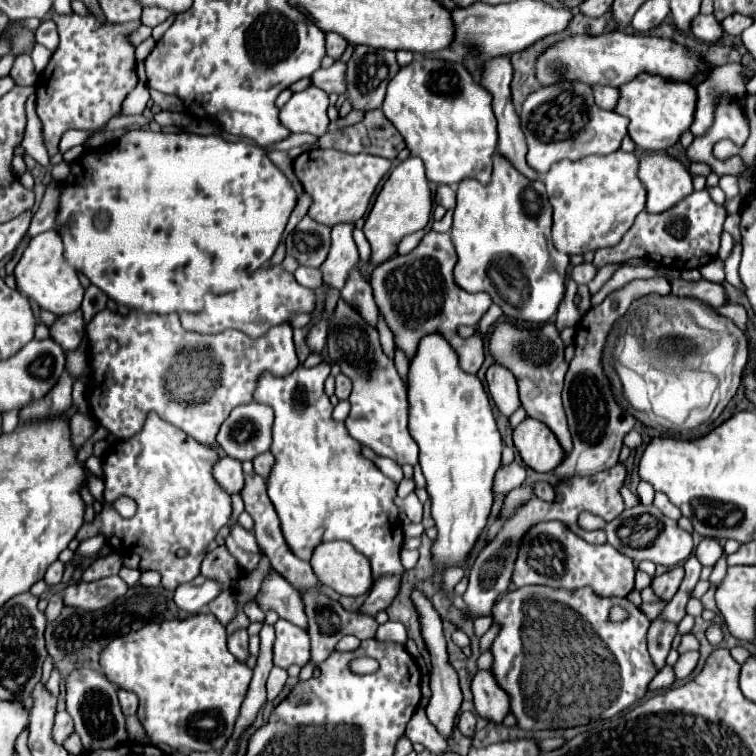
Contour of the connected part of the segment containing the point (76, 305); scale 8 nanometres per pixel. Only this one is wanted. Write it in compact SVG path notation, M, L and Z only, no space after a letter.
M57 230L41 232L29 242L29 246L25 248L15 268L15 278L17 278L17 288L23 296L35 300L43 310L49 310L55 316L69 314L81 308L85 288L81 286L81 280L75 268L67 264L63 258L63 242Z

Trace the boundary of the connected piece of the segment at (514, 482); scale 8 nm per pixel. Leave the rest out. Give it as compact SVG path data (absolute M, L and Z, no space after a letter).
M511 462L511 464L501 466L497 470L493 490L499 492L499 494L507 494L513 488L519 488L523 484L523 480L525 480L525 466L517 464L517 462Z

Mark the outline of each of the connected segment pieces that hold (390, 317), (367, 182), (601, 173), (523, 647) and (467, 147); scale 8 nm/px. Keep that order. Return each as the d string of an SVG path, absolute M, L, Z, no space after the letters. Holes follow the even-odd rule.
M427 232L425 238L419 242L419 246L407 254L407 256L393 256L391 260L379 264L373 272L371 272L371 288L373 288L373 296L377 302L377 308L381 312L381 316L385 318L389 330L393 332L393 342L399 350L405 352L405 356L409 360L413 360L415 356L415 346L419 346L419 340L427 334L441 334L455 350L461 368L467 374L477 374L477 370L483 364L483 340L475 334L469 338L461 338L459 336L459 326L475 326L479 322L479 318L489 310L491 306L491 298L487 294L469 294L463 288L459 288L453 280L453 266L455 266L455 250L451 244L449 234L437 234L437 232Z
M311 150L295 158L295 174L303 188L313 196L309 216L325 226L357 222L369 208L369 200L379 180L389 172L391 162L371 154L347 154L339 150Z
M613 152L607 156L587 156L571 162L561 160L543 176L549 202L553 206L553 244L557 250L573 256L589 250L615 246L633 226L639 212L645 210L647 190L637 176L639 160L631 152Z
M523 586L503 594L495 602L493 618L501 622L503 628L491 646L495 656L491 670L501 688L511 696L511 712L523 730L571 728L611 718L635 706L645 696L649 682L657 674L645 640L651 622L627 598L601 598L591 588L553 590ZM613 606L627 610L627 618L611 622L609 610Z
M415 56L415 60L409 66L403 66L389 82L383 112L395 124L395 128L399 128L411 156L419 156L423 160L429 182L451 186L465 178L475 178L481 184L489 184L491 158L497 148L497 120L491 106L491 94L481 88L481 84L463 64Z

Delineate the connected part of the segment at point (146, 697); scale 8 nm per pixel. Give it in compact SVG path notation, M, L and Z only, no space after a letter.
M195 614L185 620L169 620L161 624L147 624L123 638L115 638L101 652L101 668L113 684L123 690L135 692L139 698L137 716L153 744L169 744L173 750L183 752L221 752L233 734L241 702L251 682L251 668L239 662L227 650L225 626L211 614Z

